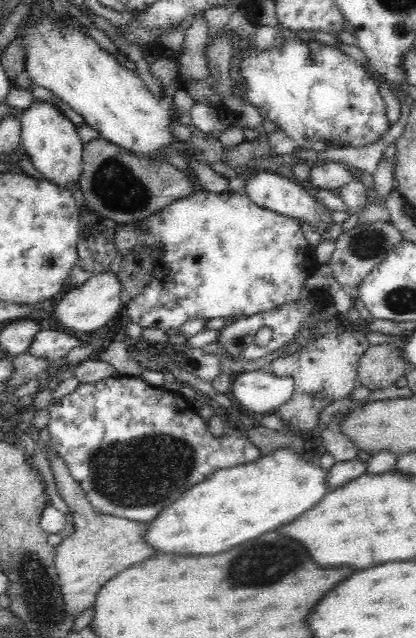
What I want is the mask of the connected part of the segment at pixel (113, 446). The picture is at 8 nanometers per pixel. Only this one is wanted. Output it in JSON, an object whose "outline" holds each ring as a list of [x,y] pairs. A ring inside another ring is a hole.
{"outline":[[[109,376],[98,380],[97,382],[79,384],[77,389],[67,396],[63,396],[59,401],[53,401],[48,406],[50,419],[48,429],[50,434],[50,448],[64,460],[71,477],[83,489],[84,494],[91,503],[93,510],[100,515],[111,515],[119,518],[131,519],[133,522],[146,522],[157,517],[163,509],[166,509],[172,502],[175,502],[183,492],[189,490],[192,486],[207,480],[211,474],[217,470],[225,470],[228,467],[240,466],[241,464],[256,462],[259,456],[259,449],[251,444],[245,433],[229,432],[223,438],[213,438],[211,432],[207,429],[207,420],[196,413],[189,401],[185,400],[178,393],[166,391],[163,387],[151,388],[151,385],[140,377],[129,376]]]}

